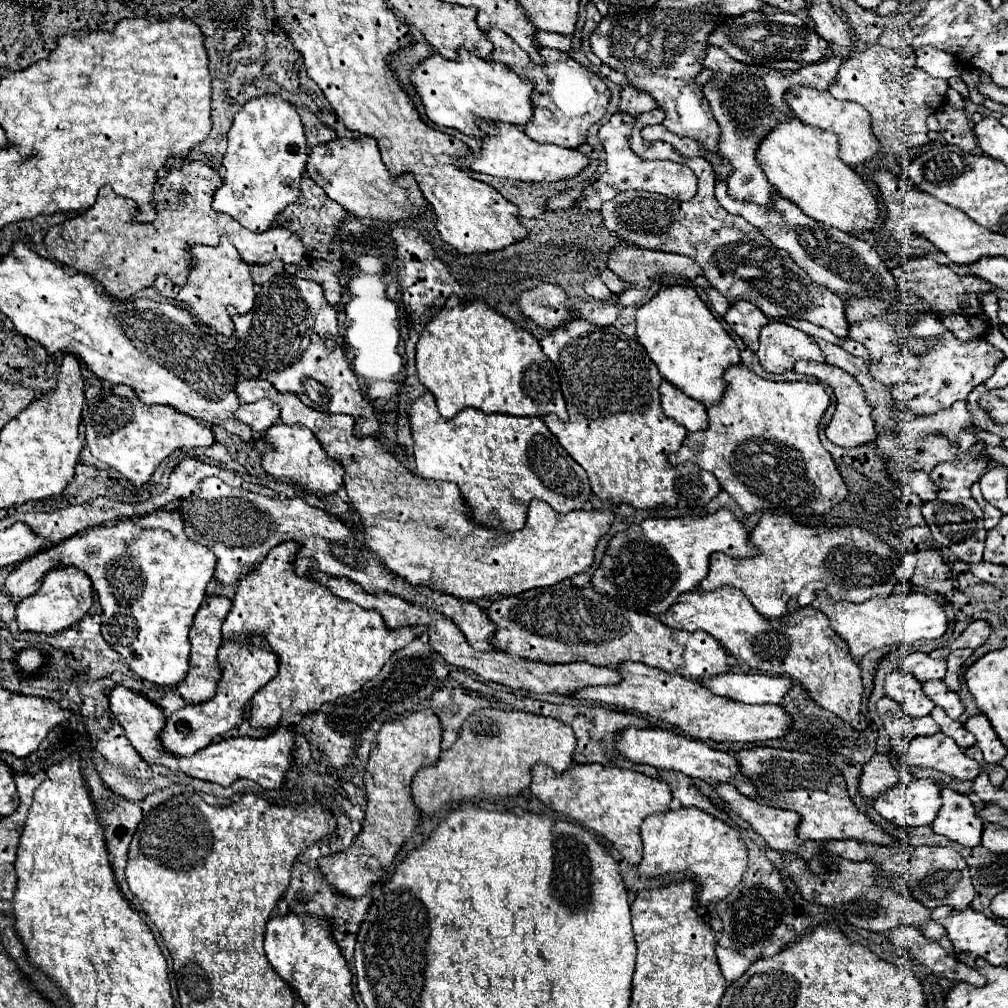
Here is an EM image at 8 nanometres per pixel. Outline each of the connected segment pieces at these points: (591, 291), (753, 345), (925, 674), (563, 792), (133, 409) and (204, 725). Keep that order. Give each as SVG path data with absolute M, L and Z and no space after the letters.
M590 277L586 283L584 283L584 291L590 295L590 297L594 297L594 299L608 299L612 293L610 293L610 289L598 279L598 277Z
M736 301L726 313L726 323L736 331L736 335L746 343L746 347L756 353L760 329L768 325L770 319L756 305L748 301Z
M910 653L900 661L900 667L912 671L916 679L930 681L930 679L944 679L946 675L946 659L932 659L926 653Z
M576 763L560 775L556 775L554 769L548 765L534 765L530 789L554 811L562 813L568 819L576 819L584 829L610 841L632 865L638 865L642 859L642 821L652 813L668 811L672 799L668 783L632 769L602 763Z
M104 383L102 391L88 403L88 411L84 411L84 425L92 455L120 471L136 487L148 483L156 467L172 451L180 447L210 447L214 443L214 433L208 425L170 405L144 405L128 385Z
M252 635L248 643L240 643L240 639L224 641L218 653L220 667L224 671L222 681L218 683L218 691L212 699L188 705L168 717L168 723L160 735L164 749L170 753L190 753L194 755L198 749L208 747L210 743L218 741L220 735L230 731L232 727L242 723L242 709L252 695L262 689L270 679L278 675L278 655L268 649L270 645L264 643L264 635Z

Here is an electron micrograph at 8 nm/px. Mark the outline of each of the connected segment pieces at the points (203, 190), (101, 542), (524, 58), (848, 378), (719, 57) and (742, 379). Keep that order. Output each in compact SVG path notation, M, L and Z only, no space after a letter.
M200 161L185 162L182 167L171 168L166 177L156 181L154 187L158 213L154 223L136 223L136 203L116 195L112 187L104 185L96 203L88 211L82 211L62 225L54 225L46 233L44 245L52 259L76 269L78 273L94 277L104 287L104 291L116 299L128 299L136 291L152 287L160 273L170 277L176 285L186 285L188 271L194 263L188 247L216 245L222 235L228 235L234 241L234 247L248 265L266 263L272 259L280 259L284 263L300 263L304 259L306 249L296 233L284 227L270 227L268 231L256 235L244 229L232 217L214 211L214 190L222 183L223 179L217 170Z
M158 509L140 519L120 519L114 525L86 527L78 535L64 539L48 551L40 551L32 559L22 561L6 579L4 591L10 597L24 599L40 589L44 575L56 567L74 565L90 575L92 587L98 593L100 605L104 609L102 617L102 637L118 651L124 663L144 681L152 681L158 687L176 687L178 681L188 675L190 661L190 641L188 631L192 619L206 597L206 585L214 577L216 555L196 541L192 541L184 531L184 519L176 509Z
M488 31L488 39L494 43L494 51L490 55L492 61L506 63L512 71L520 73L520 77L536 83L536 91L532 93L534 117L526 125L526 135L538 143L554 143L568 149L576 149L586 143L588 129L606 115L606 107L610 103L606 83L562 51L540 47L540 55L546 59L546 65L536 65L526 51L516 47L516 43L512 43L512 39L508 39L502 31Z
M800 359L796 363L794 371L816 377L818 381L822 381L822 383L826 383L834 389L834 395L838 399L838 417L832 417L830 423L826 425L824 433L826 433L828 441L832 441L838 447L858 447L858 445L864 445L864 443L872 443L878 437L878 433L874 429L874 419L870 415L870 405L864 397L864 391L860 387L860 383L856 383L856 379L852 375L844 373L842 369L838 369L834 365L812 363L812 361L804 361L804 359Z
M708 47L704 67L714 71L714 79L702 87L704 97L708 99L712 113L722 129L720 137L720 153L732 163L734 173L728 179L728 193L734 199L744 199L750 203L768 205L772 195L776 193L770 187L760 163L756 161L756 147L764 137L764 131L772 129L778 121L792 119L794 113L784 101L784 91L794 85L806 85L812 89L828 89L830 81L836 77L836 71L842 63L842 57L830 57L826 61L818 61L812 65L804 65L798 71L774 71L760 65L746 65L740 61L732 61L730 55L720 47Z
M730 365L724 373L728 389L716 405L708 407L708 427L704 431L688 433L682 447L668 455L672 465L694 461L706 471L714 473L724 491L728 491L744 513L772 511L790 517L824 515L832 505L846 499L848 489L840 477L832 455L818 439L818 425L830 405L830 395L822 383L816 381L766 381L750 371L746 365Z

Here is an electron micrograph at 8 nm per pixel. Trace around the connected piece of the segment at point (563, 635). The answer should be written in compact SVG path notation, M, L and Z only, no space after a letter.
M558 583L552 587L544 587L544 589L532 589L516 597L500 597L486 609L486 613L498 627L494 635L496 647L504 653L512 653L512 655L518 655L530 661L540 661L540 663L550 663L550 665L586 661L596 667L604 667L604 665L616 667L624 661L640 661L644 665L650 665L650 667L656 667L668 673L678 673L686 679L706 679L706 677L716 677L726 671L732 671L732 665L728 661L730 655L708 633L704 631L686 633L686 631L668 629L660 619L624 609L618 603L610 601L606 595L598 593L594 587L574 589L574 585Z

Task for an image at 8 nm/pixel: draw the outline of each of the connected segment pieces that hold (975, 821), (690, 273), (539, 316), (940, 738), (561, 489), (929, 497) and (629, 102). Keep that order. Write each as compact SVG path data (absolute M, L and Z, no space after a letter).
M950 787L942 789L942 809L932 823L934 833L958 841L964 847L976 847L982 839L984 821L978 817L968 795Z
M620 247L620 251L612 255L612 263L608 267L634 289L650 287L656 275L680 275L686 279L702 275L700 265L686 255L638 247Z
M538 285L520 295L518 307L526 317L530 317L542 329L554 331L566 325L572 319L572 313L566 309L568 295L558 285Z
M942 731L932 737L912 739L907 754L904 755L904 763L932 767L960 781L974 781L980 773L980 765L974 759L966 757L954 743L954 739L946 737Z
M424 391L408 407L410 433L414 441L414 459L416 471L424 479L434 481L452 481L460 487L462 497L466 499L474 521L500 529L500 531L518 531L526 523L526 509L530 499L542 499L558 513L568 513L572 509L586 509L590 505L592 489L586 477L586 471L564 451L558 439L550 433L542 417L514 417L492 413L486 415L478 409L464 409L456 419L444 419L438 413L434 395Z
M914 471L912 475L902 475L900 479L902 479L906 485L910 485L910 487L914 489L914 493L920 495L922 501L934 501L936 495L938 495L938 491L940 491L940 487L938 487L938 485L930 479L930 475L924 473L924 471Z
M626 87L622 91L622 99L620 99L620 111L630 113L630 115L640 115L646 111L656 109L656 101L652 99L652 95L644 93L644 91L636 91L634 87Z

